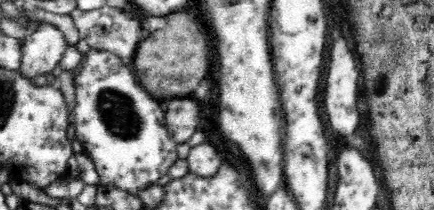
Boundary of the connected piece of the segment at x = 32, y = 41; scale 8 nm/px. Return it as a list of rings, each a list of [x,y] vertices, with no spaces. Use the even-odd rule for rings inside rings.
[[[50,24],[40,25],[38,31],[23,41],[16,71],[27,80],[48,75],[60,65],[66,49],[68,42],[62,32]]]

